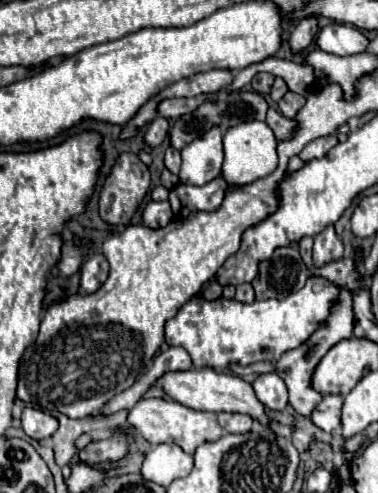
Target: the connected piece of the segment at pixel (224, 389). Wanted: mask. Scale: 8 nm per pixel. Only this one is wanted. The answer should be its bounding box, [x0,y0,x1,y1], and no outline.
[159,369,269,425]

